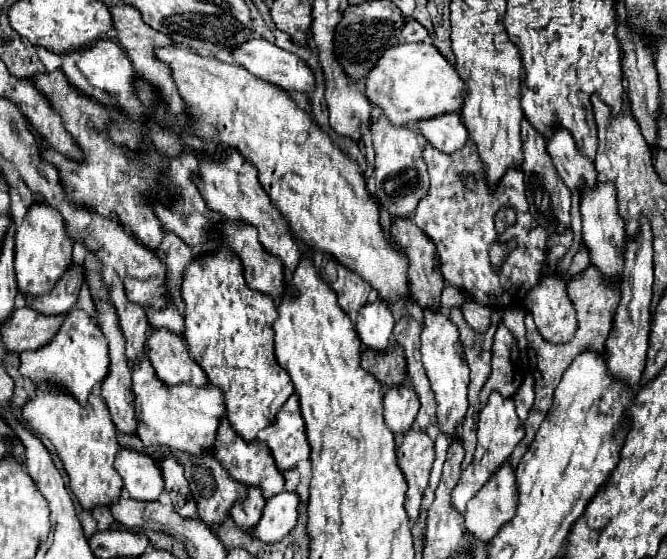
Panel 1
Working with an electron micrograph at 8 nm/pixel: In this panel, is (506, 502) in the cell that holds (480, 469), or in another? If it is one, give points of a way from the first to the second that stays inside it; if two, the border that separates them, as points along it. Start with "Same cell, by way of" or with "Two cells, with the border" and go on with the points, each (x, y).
Two cells, with the border (464, 515), (469, 501), (490, 481), (494, 472), (508, 461)

